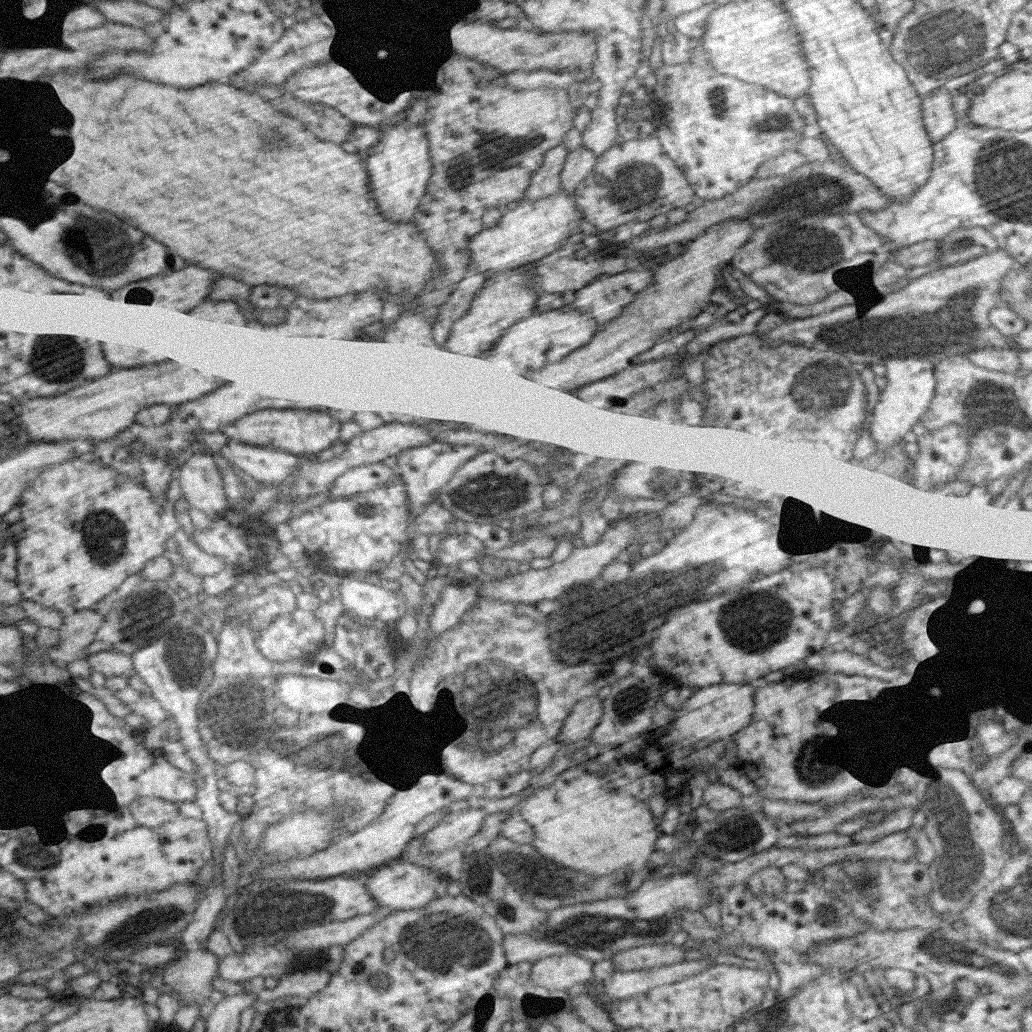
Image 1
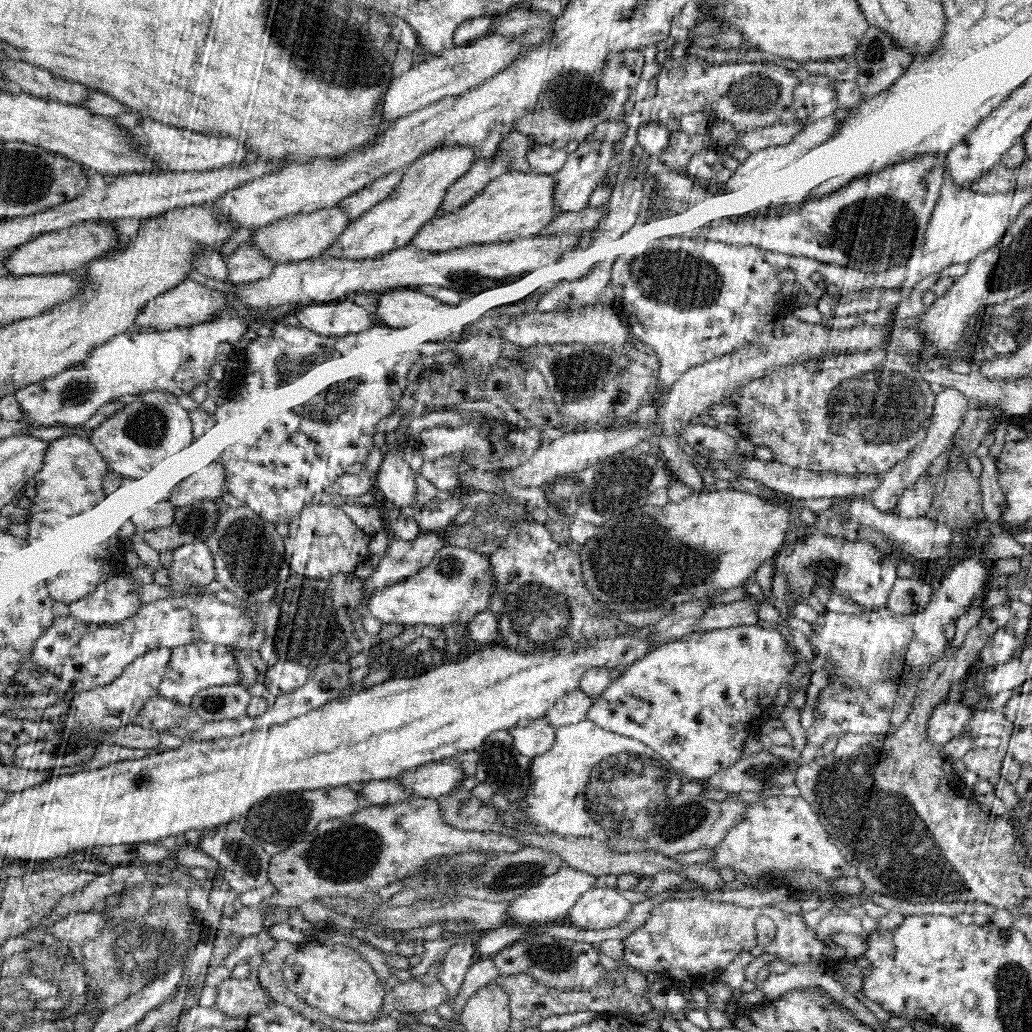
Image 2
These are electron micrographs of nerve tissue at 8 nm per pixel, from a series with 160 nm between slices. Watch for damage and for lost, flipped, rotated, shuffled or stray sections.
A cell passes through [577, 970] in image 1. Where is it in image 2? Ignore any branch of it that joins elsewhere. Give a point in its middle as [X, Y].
[554, 897]

